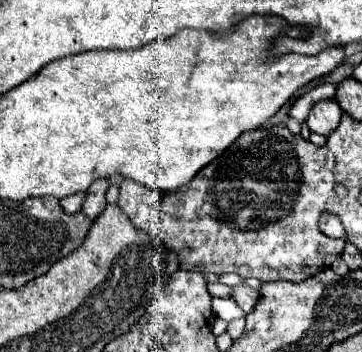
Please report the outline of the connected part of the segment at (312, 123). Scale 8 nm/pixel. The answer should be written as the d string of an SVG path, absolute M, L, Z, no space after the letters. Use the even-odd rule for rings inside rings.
M335 99L319 101L311 109L311 113L307 117L307 125L313 133L319 133L319 135L327 137L331 131L337 129L337 125L341 121L341 115L343 115L343 111L341 111L341 107L337 105Z

